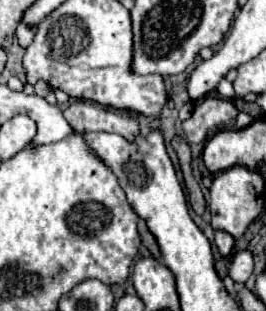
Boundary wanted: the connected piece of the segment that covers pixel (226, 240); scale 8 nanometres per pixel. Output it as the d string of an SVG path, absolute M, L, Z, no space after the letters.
M217 230L217 232L215 232L215 246L219 248L219 252L221 252L223 256L229 256L229 254L231 254L233 244L235 244L235 240L233 240L231 234L227 234L227 232L223 232L223 230Z

